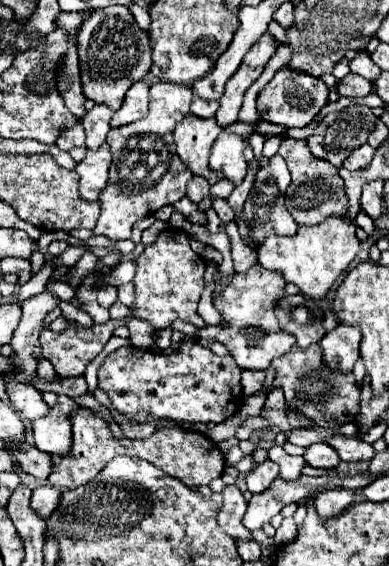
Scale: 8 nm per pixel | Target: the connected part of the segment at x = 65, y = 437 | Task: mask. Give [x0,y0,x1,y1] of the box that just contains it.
[32,395,78,455]

